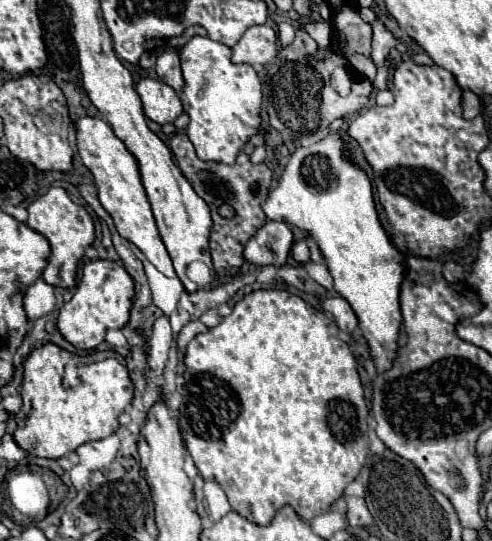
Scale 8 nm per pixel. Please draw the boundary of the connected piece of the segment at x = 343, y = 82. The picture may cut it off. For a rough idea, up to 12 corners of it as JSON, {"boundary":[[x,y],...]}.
{"boundary":[[331,67],[335,89],[349,93],[351,77],[345,67]]}

